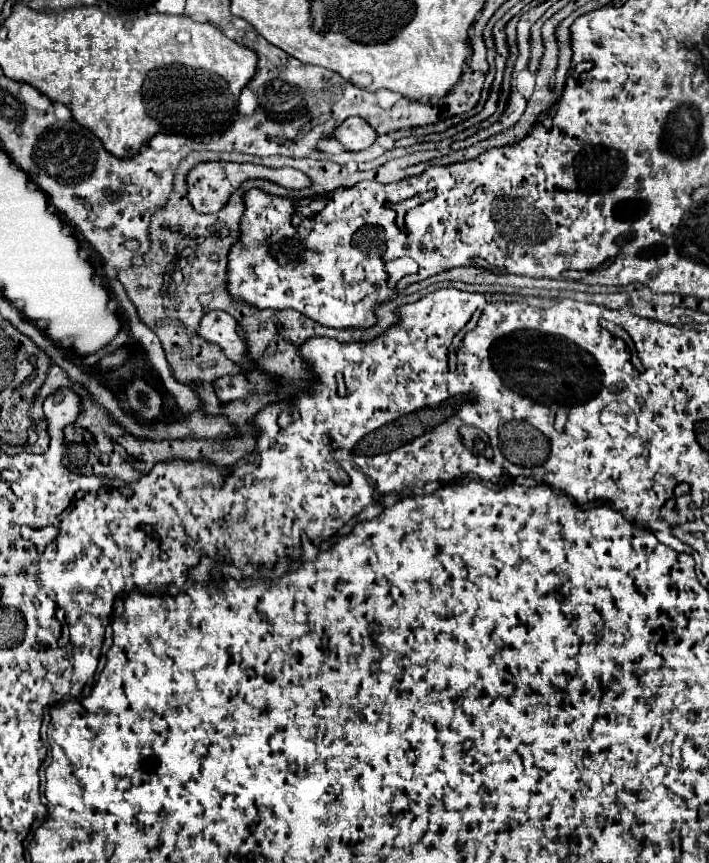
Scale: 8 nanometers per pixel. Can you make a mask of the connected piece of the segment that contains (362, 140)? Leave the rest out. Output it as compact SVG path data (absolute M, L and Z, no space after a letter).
M347 117L335 131L331 133L335 141L339 141L347 151L363 151L375 143L375 131L361 117Z

